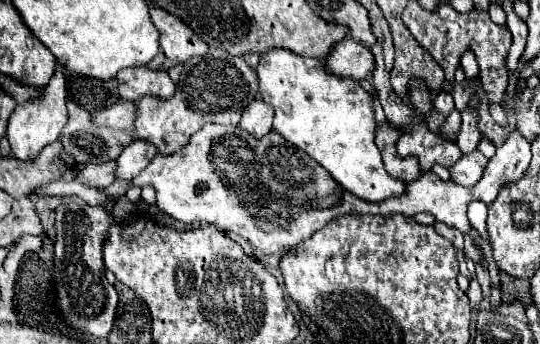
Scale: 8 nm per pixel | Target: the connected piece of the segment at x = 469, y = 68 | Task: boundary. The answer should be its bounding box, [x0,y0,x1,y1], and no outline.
[461,53,479,79]

